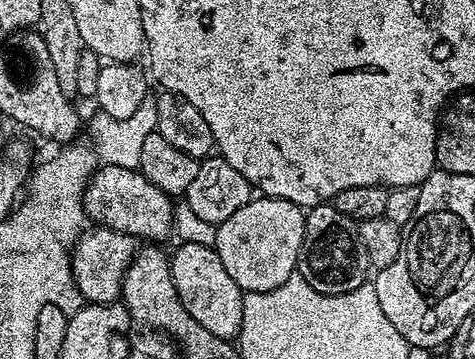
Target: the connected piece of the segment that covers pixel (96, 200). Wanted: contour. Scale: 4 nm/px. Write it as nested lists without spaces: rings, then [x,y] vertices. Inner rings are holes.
[[[103,166],[96,169],[87,187],[86,197],[90,209],[99,213],[99,218],[103,221],[100,223],[108,230],[132,234],[136,240],[151,238],[154,234],[159,238],[172,237],[175,210],[172,195],[161,192],[161,188],[157,188],[157,184],[153,184],[138,169],[130,166]]]

